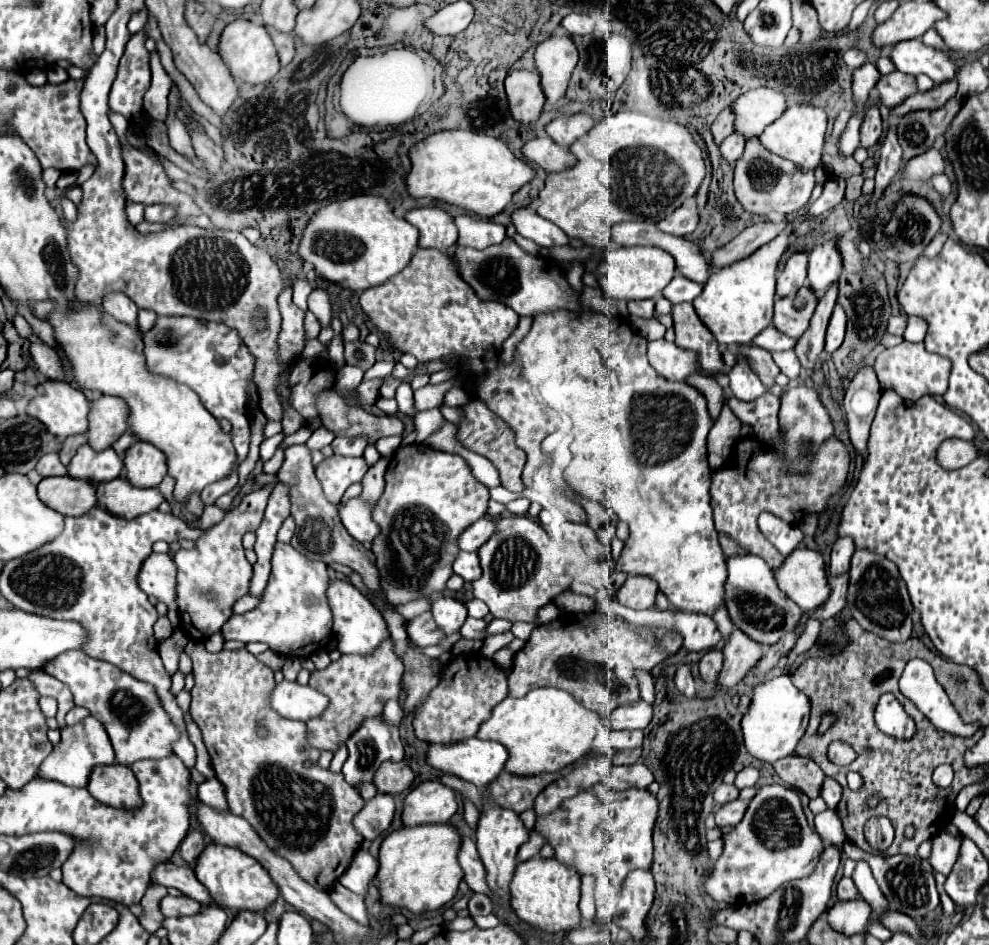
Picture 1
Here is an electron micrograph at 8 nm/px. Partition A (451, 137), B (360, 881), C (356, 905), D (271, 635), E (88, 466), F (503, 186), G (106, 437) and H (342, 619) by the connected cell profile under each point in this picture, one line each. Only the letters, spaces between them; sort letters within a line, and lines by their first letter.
A F
B
C
D
E
G
H

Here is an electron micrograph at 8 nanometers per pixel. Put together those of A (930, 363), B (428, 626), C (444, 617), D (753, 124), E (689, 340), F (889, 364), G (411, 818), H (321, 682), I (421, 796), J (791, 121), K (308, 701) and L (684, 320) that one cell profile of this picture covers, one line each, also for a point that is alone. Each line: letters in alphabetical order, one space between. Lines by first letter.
A F
B
C
D
E L
G I
H
J
K

